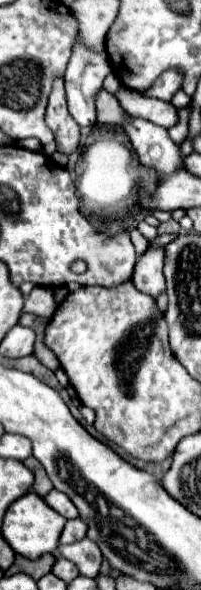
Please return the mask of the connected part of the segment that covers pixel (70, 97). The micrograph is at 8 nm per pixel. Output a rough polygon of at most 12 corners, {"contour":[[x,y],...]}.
{"contour":[[79,41],[65,71],[71,117],[93,127],[93,95],[111,73],[105,53]]}

